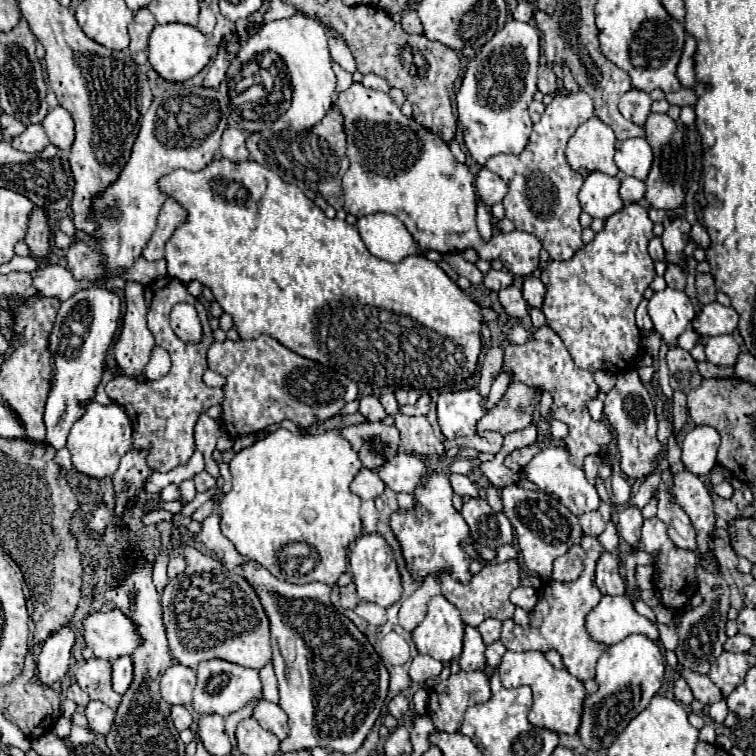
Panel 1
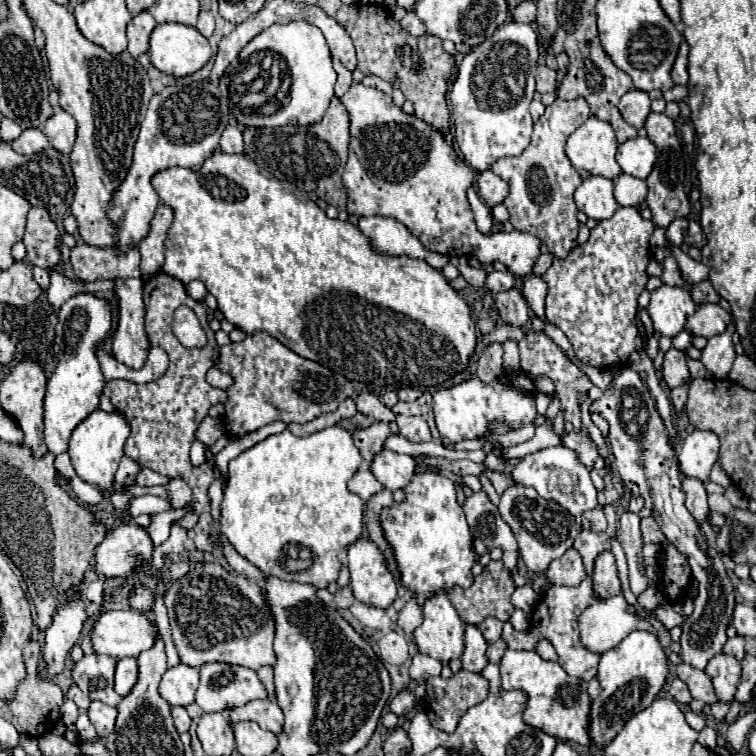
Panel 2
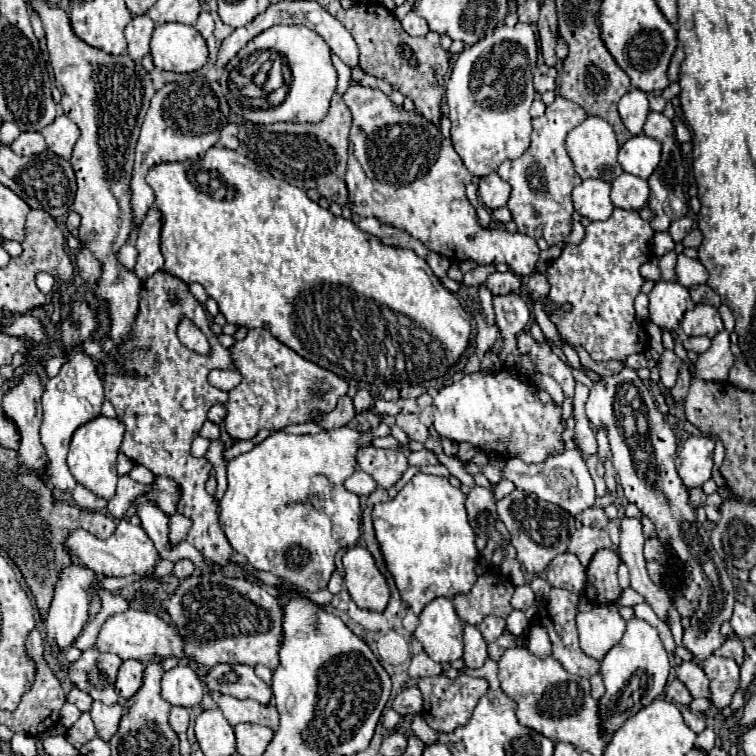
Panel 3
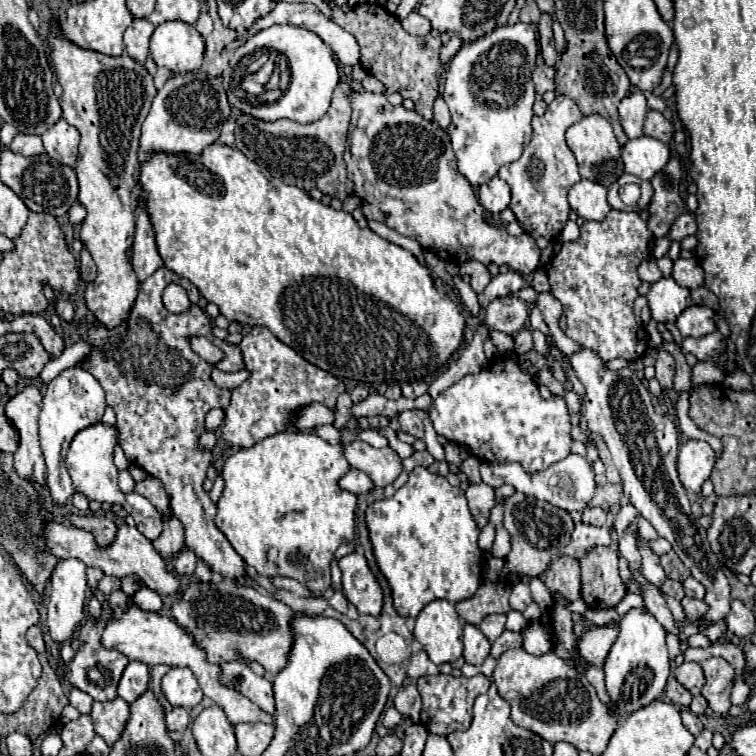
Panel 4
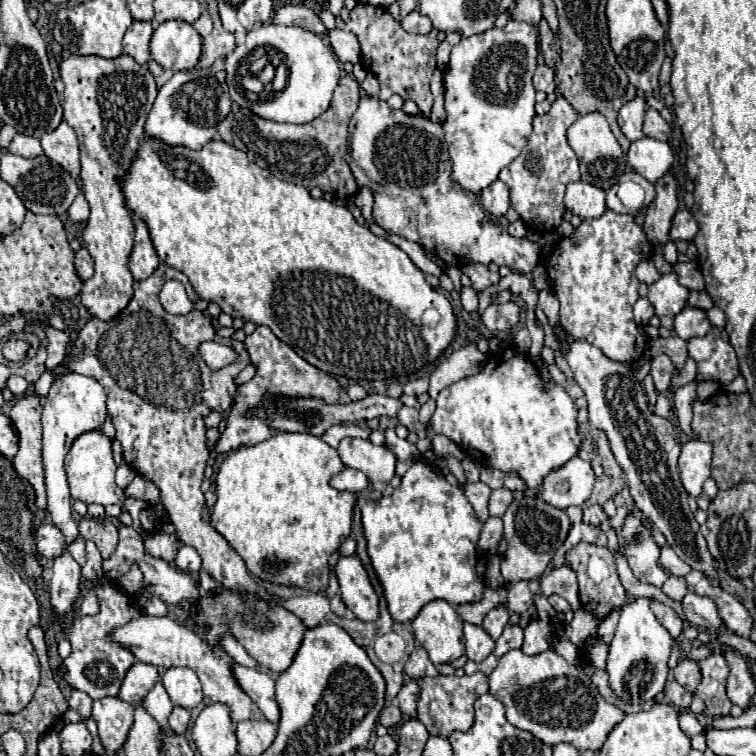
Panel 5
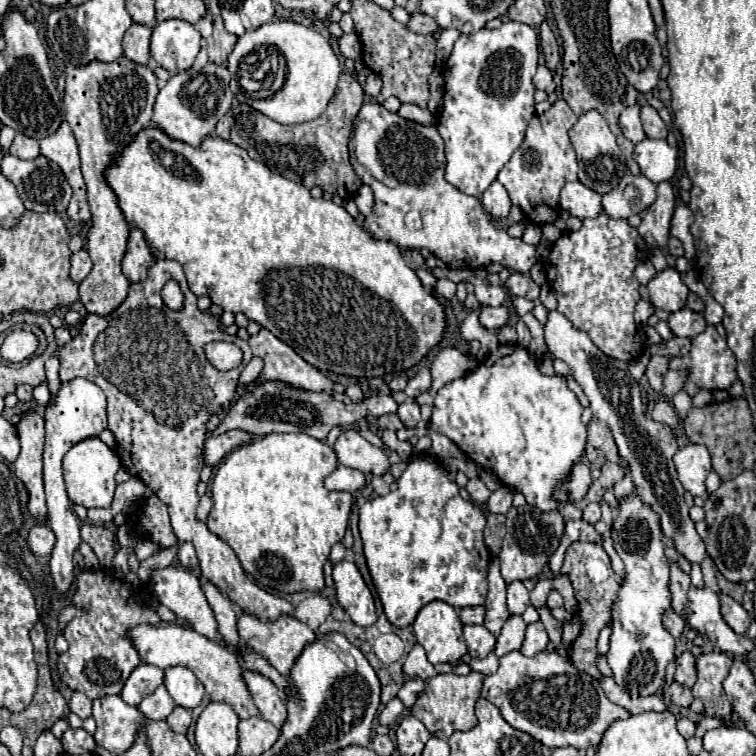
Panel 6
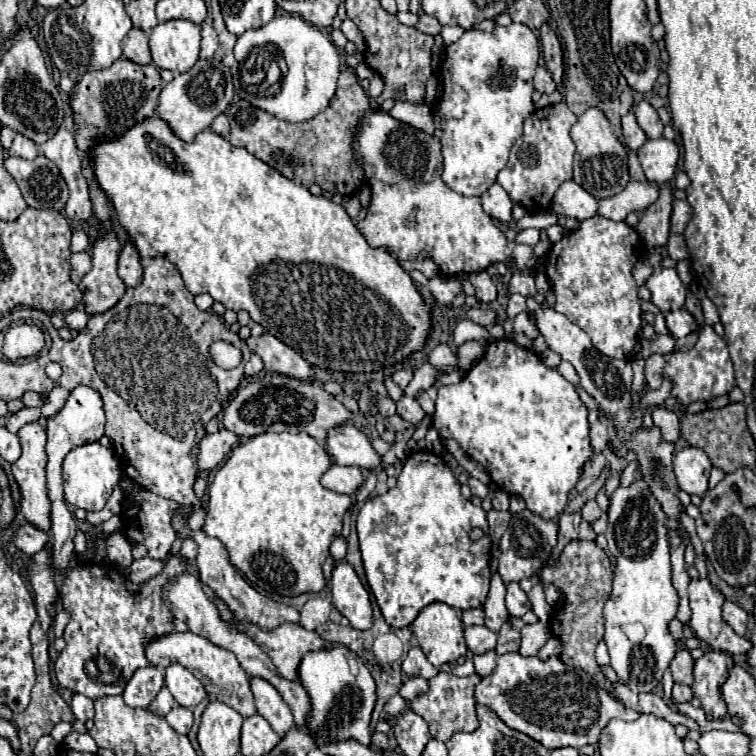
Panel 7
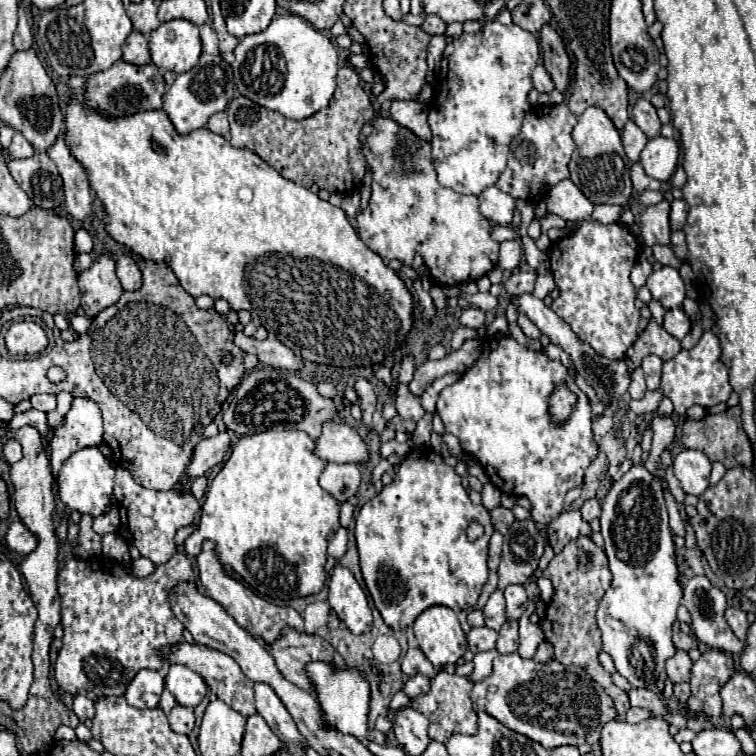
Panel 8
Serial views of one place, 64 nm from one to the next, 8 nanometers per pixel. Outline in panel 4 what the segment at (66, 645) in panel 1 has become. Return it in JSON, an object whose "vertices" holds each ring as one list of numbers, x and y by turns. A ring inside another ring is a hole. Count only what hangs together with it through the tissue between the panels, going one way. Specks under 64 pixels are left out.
{"vertices":[[62,560,58,562,52,580,50,580,50,594,48,594,48,630,50,638,58,644,68,642,80,628,86,616,86,602,88,602,88,586,86,586,86,564,80,560]]}

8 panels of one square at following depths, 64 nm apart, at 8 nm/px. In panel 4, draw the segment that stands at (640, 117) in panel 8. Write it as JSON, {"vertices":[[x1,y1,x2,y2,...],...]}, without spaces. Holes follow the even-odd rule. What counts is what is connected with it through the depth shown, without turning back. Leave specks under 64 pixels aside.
{"vertices":[[650,110,646,116,646,122,644,122,643,133,646,136,658,138,662,142,670,142,674,136,674,128,672,128,672,122,668,122,660,112]]}

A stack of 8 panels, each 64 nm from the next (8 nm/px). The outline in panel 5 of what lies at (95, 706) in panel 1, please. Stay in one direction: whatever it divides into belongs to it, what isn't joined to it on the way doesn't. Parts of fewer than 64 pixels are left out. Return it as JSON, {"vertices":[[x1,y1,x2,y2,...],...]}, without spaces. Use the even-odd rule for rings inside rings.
{"vertices":[[104,698,94,702,92,718,98,726,98,736,104,748,112,754,128,736,128,728,134,720,134,708,120,698]]}

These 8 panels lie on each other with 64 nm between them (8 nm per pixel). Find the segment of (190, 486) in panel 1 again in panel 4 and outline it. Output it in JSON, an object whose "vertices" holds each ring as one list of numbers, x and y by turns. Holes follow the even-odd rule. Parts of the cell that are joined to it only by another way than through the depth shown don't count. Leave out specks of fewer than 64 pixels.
{"vertices":[[146,478,136,484,136,492,146,496,162,516,170,516,170,496,158,478]]}

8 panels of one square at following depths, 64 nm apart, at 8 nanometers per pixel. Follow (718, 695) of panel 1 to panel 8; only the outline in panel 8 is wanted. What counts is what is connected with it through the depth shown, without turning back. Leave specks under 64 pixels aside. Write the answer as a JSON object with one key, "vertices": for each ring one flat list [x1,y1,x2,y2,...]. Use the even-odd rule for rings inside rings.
{"vertices":[[676,650,676,654,666,662,666,674,672,682,688,682,690,668,692,668,692,660,684,650]]}

